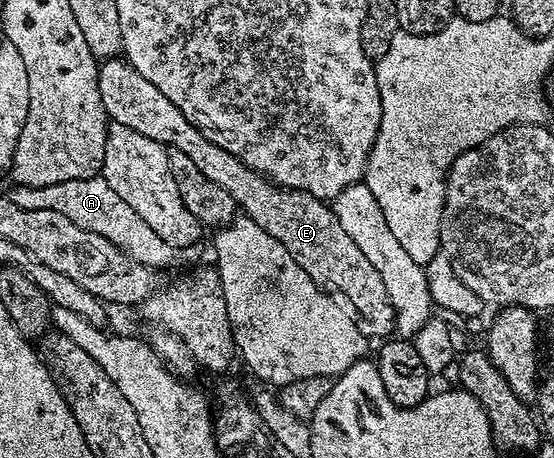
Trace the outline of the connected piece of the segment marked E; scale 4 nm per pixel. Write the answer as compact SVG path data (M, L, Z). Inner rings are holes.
M106 58L100 64L98 91L102 106L114 124L138 131L169 149L181 151L210 181L225 189L242 214L273 235L305 269L305 274L313 283L333 298L337 306L351 313L366 338L387 339L396 332L393 303L386 293L380 272L369 263L348 232L341 227L341 219L328 202L305 191L278 186L253 171L239 157L205 139L199 129L189 123L189 119L124 58Z

